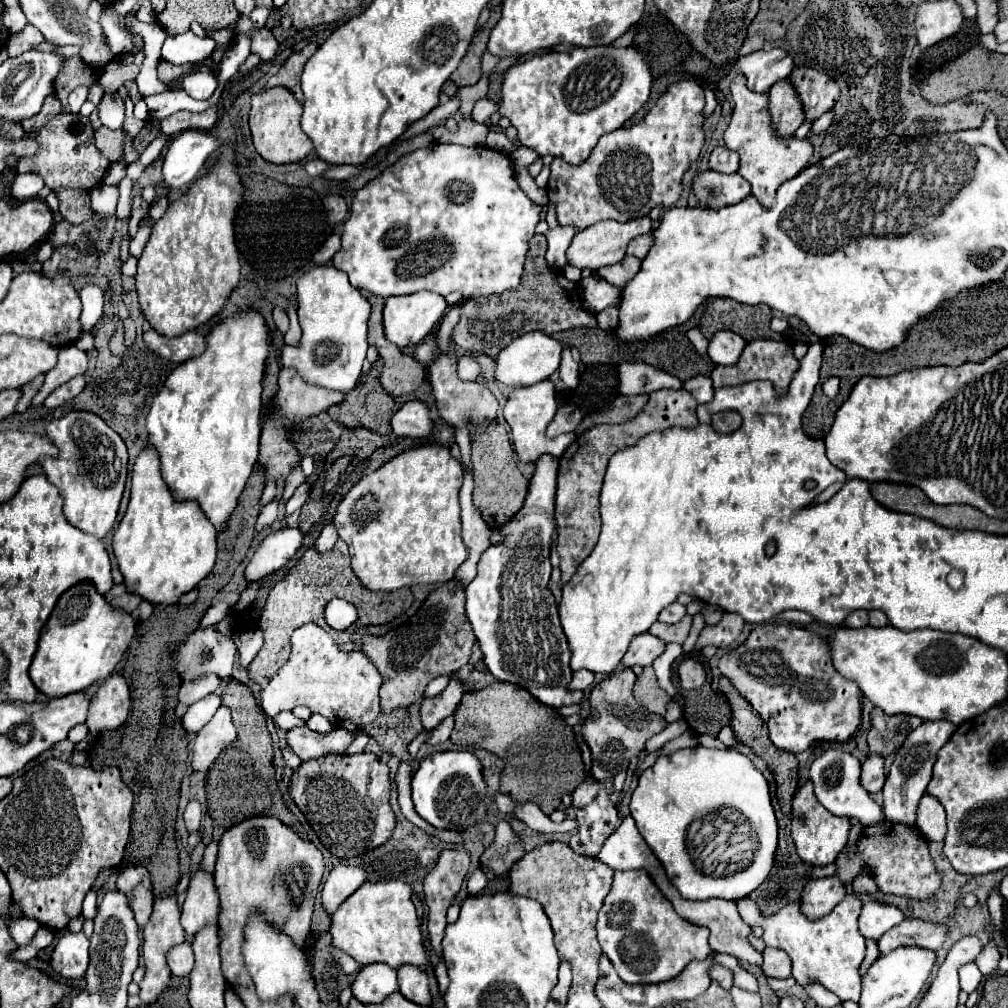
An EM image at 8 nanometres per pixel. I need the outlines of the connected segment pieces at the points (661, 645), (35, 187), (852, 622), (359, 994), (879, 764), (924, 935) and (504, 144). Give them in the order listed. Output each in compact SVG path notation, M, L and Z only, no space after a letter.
M649 632L634 638L622 664L624 666L652 666L652 662L665 650L665 643Z
M18 174L10 186L12 202L24 202L38 198L38 192L44 188L44 180L38 174Z
M866 610L852 612L848 616L848 620L846 620L846 626L848 628L864 628L864 626L868 626L868 612Z
M384 964L364 966L352 984L354 998L364 1004L380 1004L394 992L398 992L396 970Z
M868 754L866 760L862 762L862 776L860 784L870 792L880 792L884 786L886 774L884 774L884 758L878 754Z
M910 918L910 920L902 920L898 926L888 930L888 934L884 934L878 940L878 950L880 950L880 956L900 946L920 946L926 950L938 950L944 944L946 936L948 936L946 926L928 924L928 922Z
M490 130L490 132L488 132L488 138L486 138L486 146L496 148L496 150L506 152L506 154L512 152L512 142L506 138L504 132L494 132L494 130Z

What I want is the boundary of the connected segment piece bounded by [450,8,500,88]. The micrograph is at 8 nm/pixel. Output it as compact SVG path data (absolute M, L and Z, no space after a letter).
M494 8L492 14L490 14L490 20L476 32L476 36L472 38L472 44L468 48L468 54L460 60L460 66L456 68L456 72L450 76L458 88L464 88L464 86L472 86L480 80L482 76L482 70L480 70L480 60L482 60L482 54L486 50L486 42L488 42L488 36L490 36L490 30L494 28L494 24L498 22L500 18L500 8Z

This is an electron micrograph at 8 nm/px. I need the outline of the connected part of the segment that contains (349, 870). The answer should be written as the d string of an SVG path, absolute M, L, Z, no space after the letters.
M336 866L330 870L324 890L322 890L322 908L326 914L334 914L338 906L362 884L366 882L366 874L362 868L356 866Z

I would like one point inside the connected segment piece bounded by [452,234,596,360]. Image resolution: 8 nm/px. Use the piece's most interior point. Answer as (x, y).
(544, 300)

